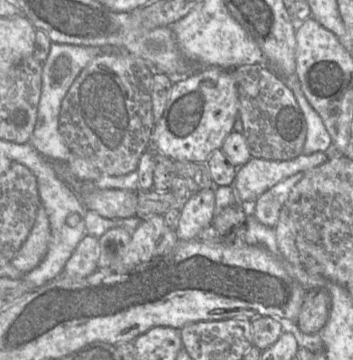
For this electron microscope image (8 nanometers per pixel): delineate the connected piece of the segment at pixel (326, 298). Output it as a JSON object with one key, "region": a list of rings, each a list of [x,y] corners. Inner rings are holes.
{"region":[[[324,288],[306,291],[296,325],[299,330],[311,335],[317,333],[326,323],[331,307],[331,297]]]}

